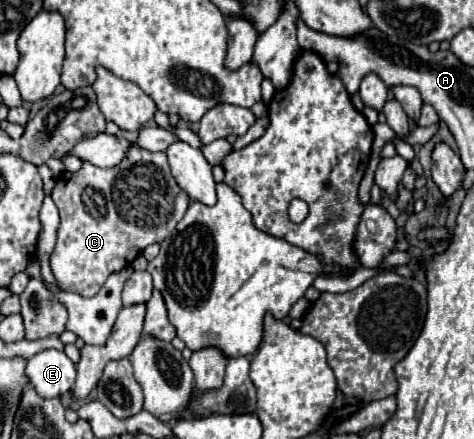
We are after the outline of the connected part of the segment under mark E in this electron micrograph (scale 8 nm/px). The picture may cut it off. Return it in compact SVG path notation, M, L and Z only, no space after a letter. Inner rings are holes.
M42 351L28 359L26 375L38 395L50 399L68 393L76 381L76 365L62 351Z

